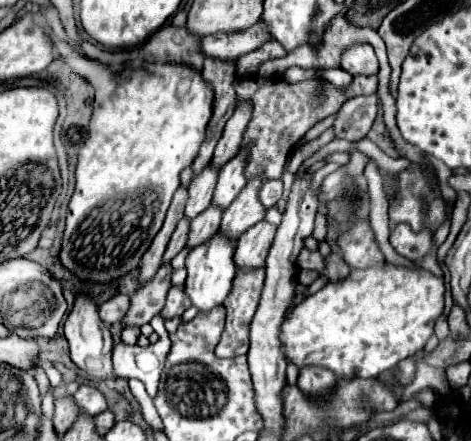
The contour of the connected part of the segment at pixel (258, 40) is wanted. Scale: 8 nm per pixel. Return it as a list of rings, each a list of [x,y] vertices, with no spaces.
[[[258,21],[258,25],[250,27],[250,31],[242,31],[242,35],[210,35],[200,41],[200,51],[204,57],[214,57],[220,61],[238,59],[240,55],[246,55],[254,49],[258,49],[264,41],[268,41],[270,35],[266,27]]]

